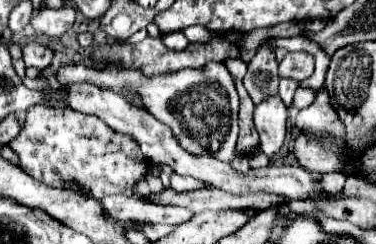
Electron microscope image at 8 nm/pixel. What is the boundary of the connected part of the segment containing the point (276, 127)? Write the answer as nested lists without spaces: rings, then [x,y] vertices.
[[[268,96],[254,110],[254,124],[260,134],[262,152],[278,152],[286,138],[288,108],[280,96]]]

